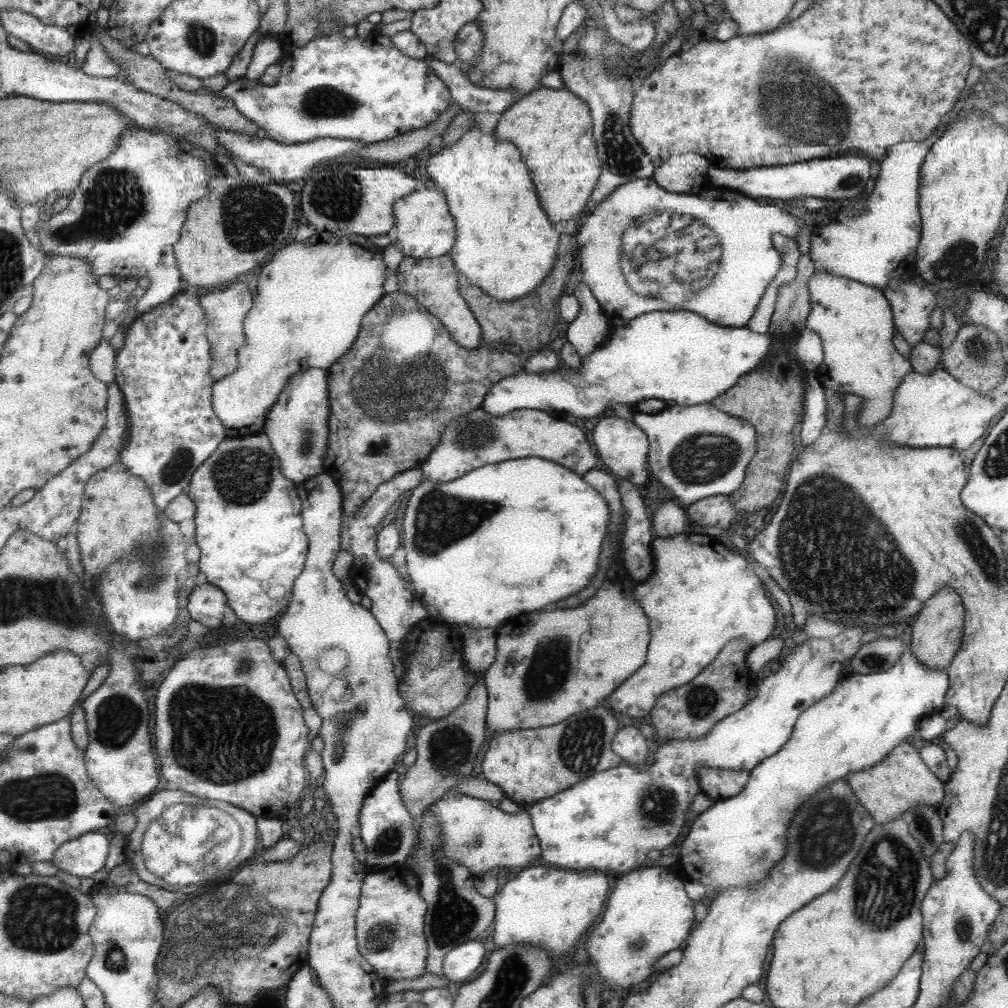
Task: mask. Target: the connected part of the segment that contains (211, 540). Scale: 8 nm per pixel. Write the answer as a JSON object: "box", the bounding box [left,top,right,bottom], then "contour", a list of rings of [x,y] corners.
{"box":[186,432,309,624],"contour":[[[264,432],[243,438],[225,437],[191,475],[186,495],[194,503],[195,542],[200,550],[199,578],[217,586],[227,596],[227,606],[241,622],[263,624],[291,598],[295,576],[303,568],[309,540],[299,516],[300,499],[293,484],[280,471],[279,461]]]}

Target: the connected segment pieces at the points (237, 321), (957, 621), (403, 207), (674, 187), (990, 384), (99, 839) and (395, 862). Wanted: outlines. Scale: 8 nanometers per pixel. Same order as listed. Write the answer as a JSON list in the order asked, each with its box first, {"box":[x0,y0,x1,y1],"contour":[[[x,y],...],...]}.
[{"box":[199,281,253,381],"contour":[[[236,281],[226,289],[212,291],[207,295],[201,296],[199,304],[202,305],[203,312],[206,314],[206,320],[209,322],[206,325],[206,337],[210,343],[210,356],[213,358],[213,362],[210,364],[210,376],[213,377],[214,381],[221,380],[222,376],[230,375],[233,371],[237,370],[238,351],[242,344],[245,343],[244,322],[249,314],[249,308],[252,307],[253,299],[251,294],[249,294],[247,286]]]},{"box":[908,588,965,670],"contour":[[[953,588],[938,590],[915,616],[908,649],[927,669],[946,670],[961,646],[965,634],[964,616],[962,597]]]},{"box":[393,190,456,259],"contour":[[[425,190],[411,192],[409,196],[399,198],[393,204],[393,216],[396,227],[396,241],[400,246],[401,254],[416,259],[430,259],[449,253],[456,239],[454,218],[449,214],[445,195],[440,190]]]},{"box":[652,154,710,194],"contour":[[[699,154],[669,156],[655,169],[652,179],[667,192],[697,194],[707,182],[707,171],[710,167],[710,163]]]},{"box":[940,326,1006,395],"contour":[[[960,326],[951,345],[941,349],[940,366],[963,387],[985,395],[993,391],[1006,375],[1006,360],[995,339],[996,334],[983,326]]]},{"box":[52,831,111,878],"contour":[[[95,831],[70,840],[56,852],[52,863],[75,877],[90,878],[105,868],[111,852],[110,831]]]},{"box":[359,772,417,871],"contour":[[[389,772],[370,790],[370,795],[363,800],[362,809],[359,811],[359,838],[367,851],[364,864],[369,871],[380,871],[382,868],[388,869],[405,864],[407,856],[417,842],[415,820],[401,802],[399,779],[397,773]]]}]

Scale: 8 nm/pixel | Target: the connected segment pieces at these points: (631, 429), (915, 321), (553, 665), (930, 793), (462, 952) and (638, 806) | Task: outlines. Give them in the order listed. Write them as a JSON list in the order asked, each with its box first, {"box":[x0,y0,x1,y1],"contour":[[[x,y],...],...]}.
[{"box":[591,416,649,485],"contour":[[[614,416],[600,419],[593,427],[591,440],[598,450],[599,460],[603,461],[606,470],[627,480],[632,485],[643,484],[647,480],[649,458],[649,441],[646,433],[633,421]]]},{"box":[882,275,937,347],"contour":[[[907,275],[891,280],[882,292],[890,303],[894,330],[910,347],[922,342],[923,332],[929,330],[929,314],[935,308],[937,294],[925,286],[915,286]]]},{"box":[483,556,650,736],"contour":[[[615,556],[617,566],[611,566],[611,570],[625,578],[621,582],[611,582],[611,588],[599,588],[597,594],[583,606],[571,610],[517,615],[515,620],[509,622],[509,626],[501,626],[496,630],[494,661],[488,670],[483,671],[487,693],[485,723],[494,736],[513,730],[551,726],[571,714],[595,708],[645,662],[647,644],[650,644],[647,628],[649,619],[643,616],[641,605],[637,606],[631,598],[635,582],[625,574],[624,568],[621,570],[620,558]]]},{"box":[845,743,946,824],"contour":[[[908,743],[899,744],[874,767],[847,775],[845,781],[853,789],[859,805],[873,817],[874,824],[885,824],[900,818],[911,807],[939,807],[946,794],[945,784],[927,769],[919,752]]]},{"box":[442,940,485,982],"contour":[[[468,940],[451,949],[442,960],[444,978],[461,982],[483,964],[485,948],[481,940]]]},{"box":[522,626,864,872],"contour":[[[846,626],[843,632],[833,638],[806,637],[803,644],[797,645],[783,661],[778,662],[780,667],[777,671],[771,672],[761,683],[754,685],[757,695],[743,708],[718,720],[711,728],[710,734],[701,740],[669,740],[659,746],[649,768],[638,771],[635,766],[620,765],[574,784],[575,788],[567,788],[557,796],[523,806],[522,809],[530,813],[534,831],[540,840],[541,860],[566,870],[631,872],[633,868],[645,862],[649,850],[663,850],[669,844],[673,844],[681,832],[689,805],[693,803],[695,796],[701,796],[697,769],[707,767],[723,771],[749,772],[758,767],[764,759],[779,753],[790,740],[798,716],[813,703],[829,695],[837,686],[843,666],[848,664],[847,659],[861,646],[859,640],[864,633],[863,627]]]}]

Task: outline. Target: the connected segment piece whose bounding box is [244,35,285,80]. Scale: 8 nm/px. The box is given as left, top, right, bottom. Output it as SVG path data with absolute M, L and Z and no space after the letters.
M262 35L254 45L244 78L258 80L267 66L279 63L285 57L281 48L280 38Z

